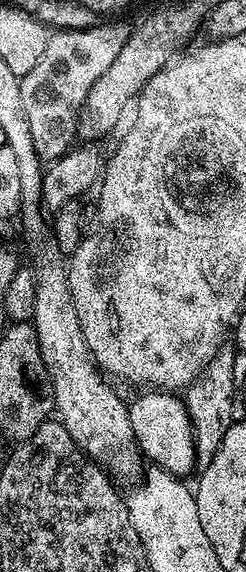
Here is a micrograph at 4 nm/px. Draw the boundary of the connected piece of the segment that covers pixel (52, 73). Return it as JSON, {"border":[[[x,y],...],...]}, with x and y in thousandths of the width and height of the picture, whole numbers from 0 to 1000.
{"border":[[[423,37],[378,47],[289,52],[240,51],[195,59],[183,93],[167,93],[150,114],[134,114],[134,121],[118,121],[118,128],[85,133],[77,142],[85,191],[102,191],[102,212],[118,215],[118,234],[134,240],[134,260],[159,269],[163,280],[220,281],[293,262],[313,243],[321,194],[333,191],[362,156],[472,105],[476,93],[488,91],[492,82],[508,79],[516,66],[537,58],[537,42],[467,38],[484,37]]]}

